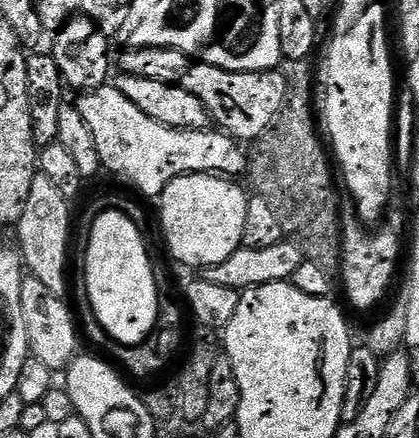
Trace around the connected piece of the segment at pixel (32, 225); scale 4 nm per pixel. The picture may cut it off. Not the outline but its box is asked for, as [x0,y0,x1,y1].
[18,171,72,297]

